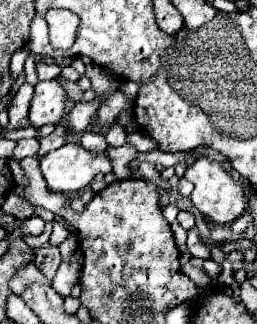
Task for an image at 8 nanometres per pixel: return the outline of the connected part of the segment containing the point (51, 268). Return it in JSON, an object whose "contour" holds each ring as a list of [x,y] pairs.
{"contour":[[[45,242],[41,248],[33,248],[33,252],[35,252],[35,266],[43,272],[43,276],[53,280],[55,274],[57,274],[57,268],[61,264],[59,246]]]}

